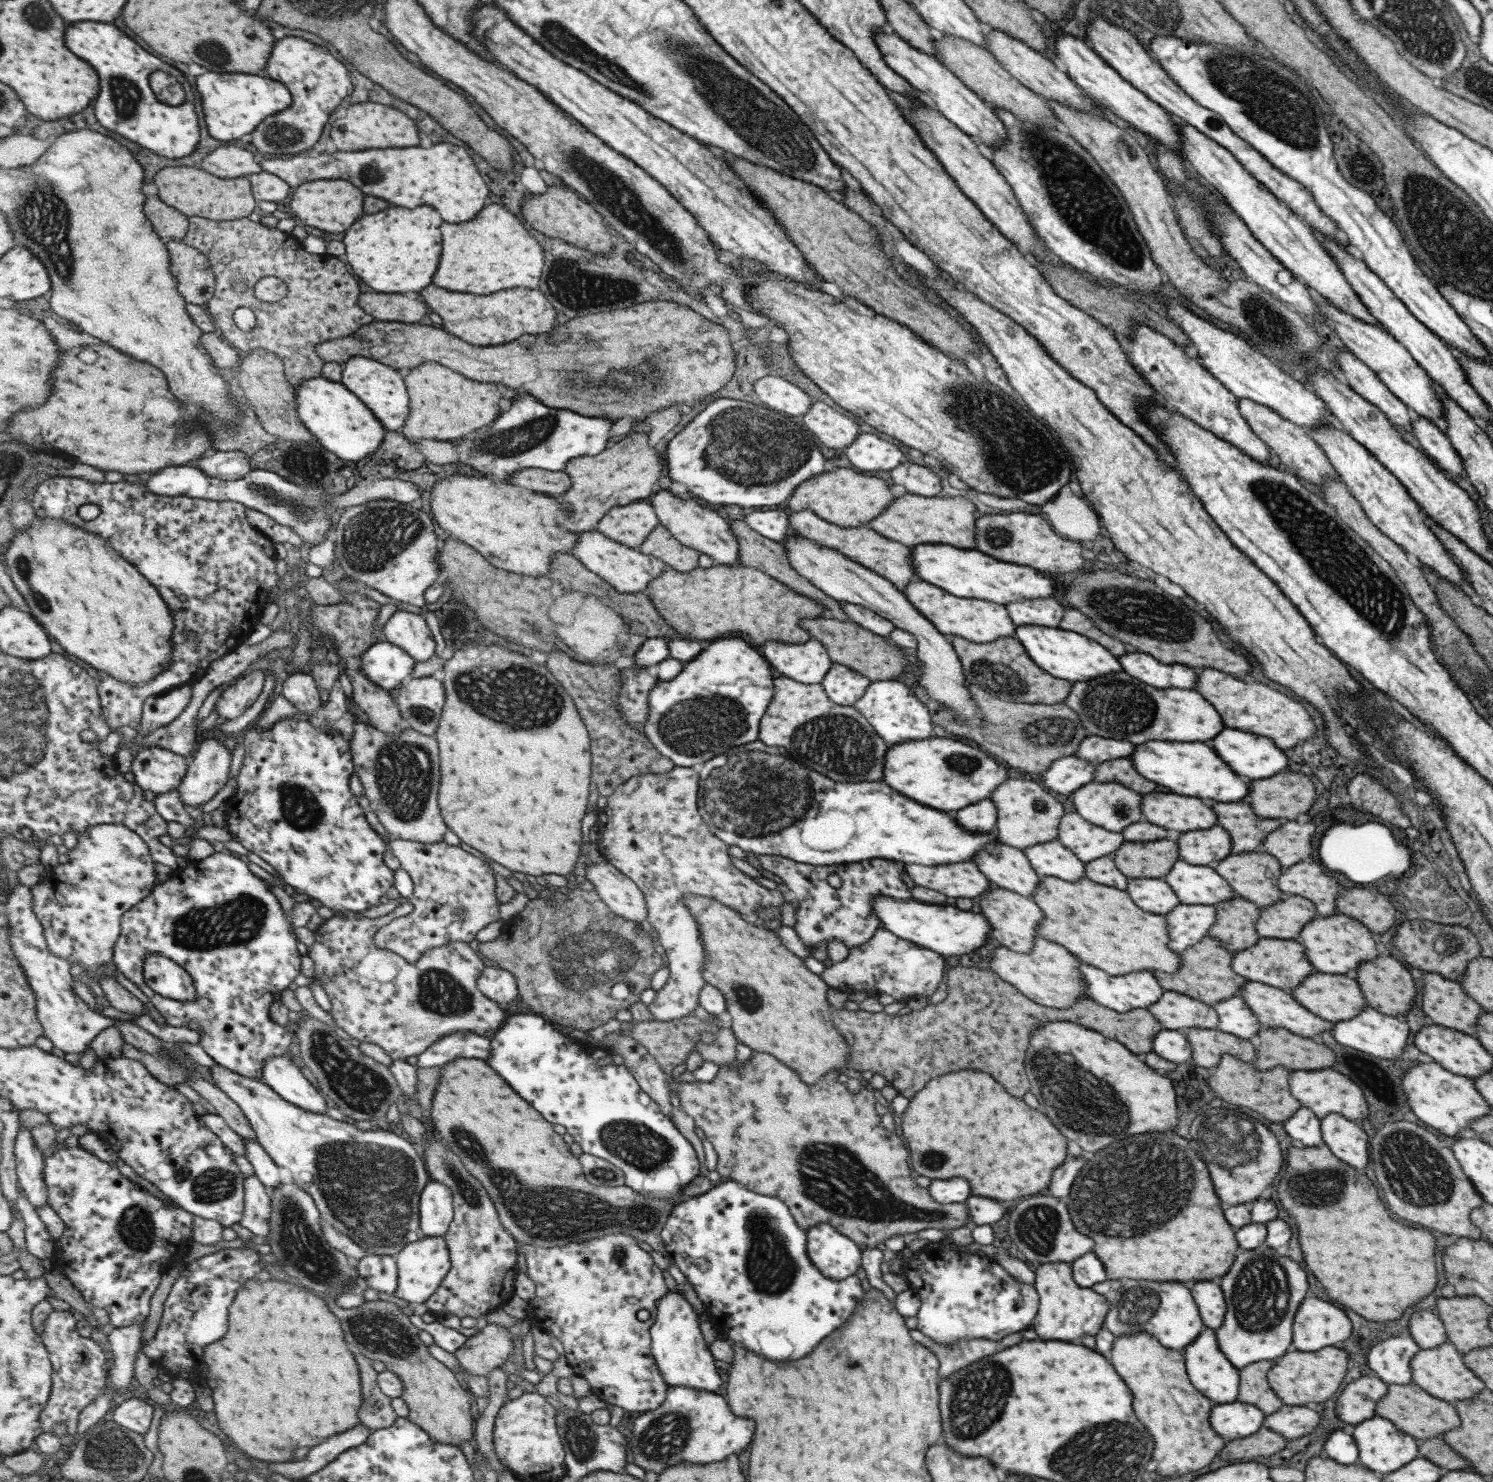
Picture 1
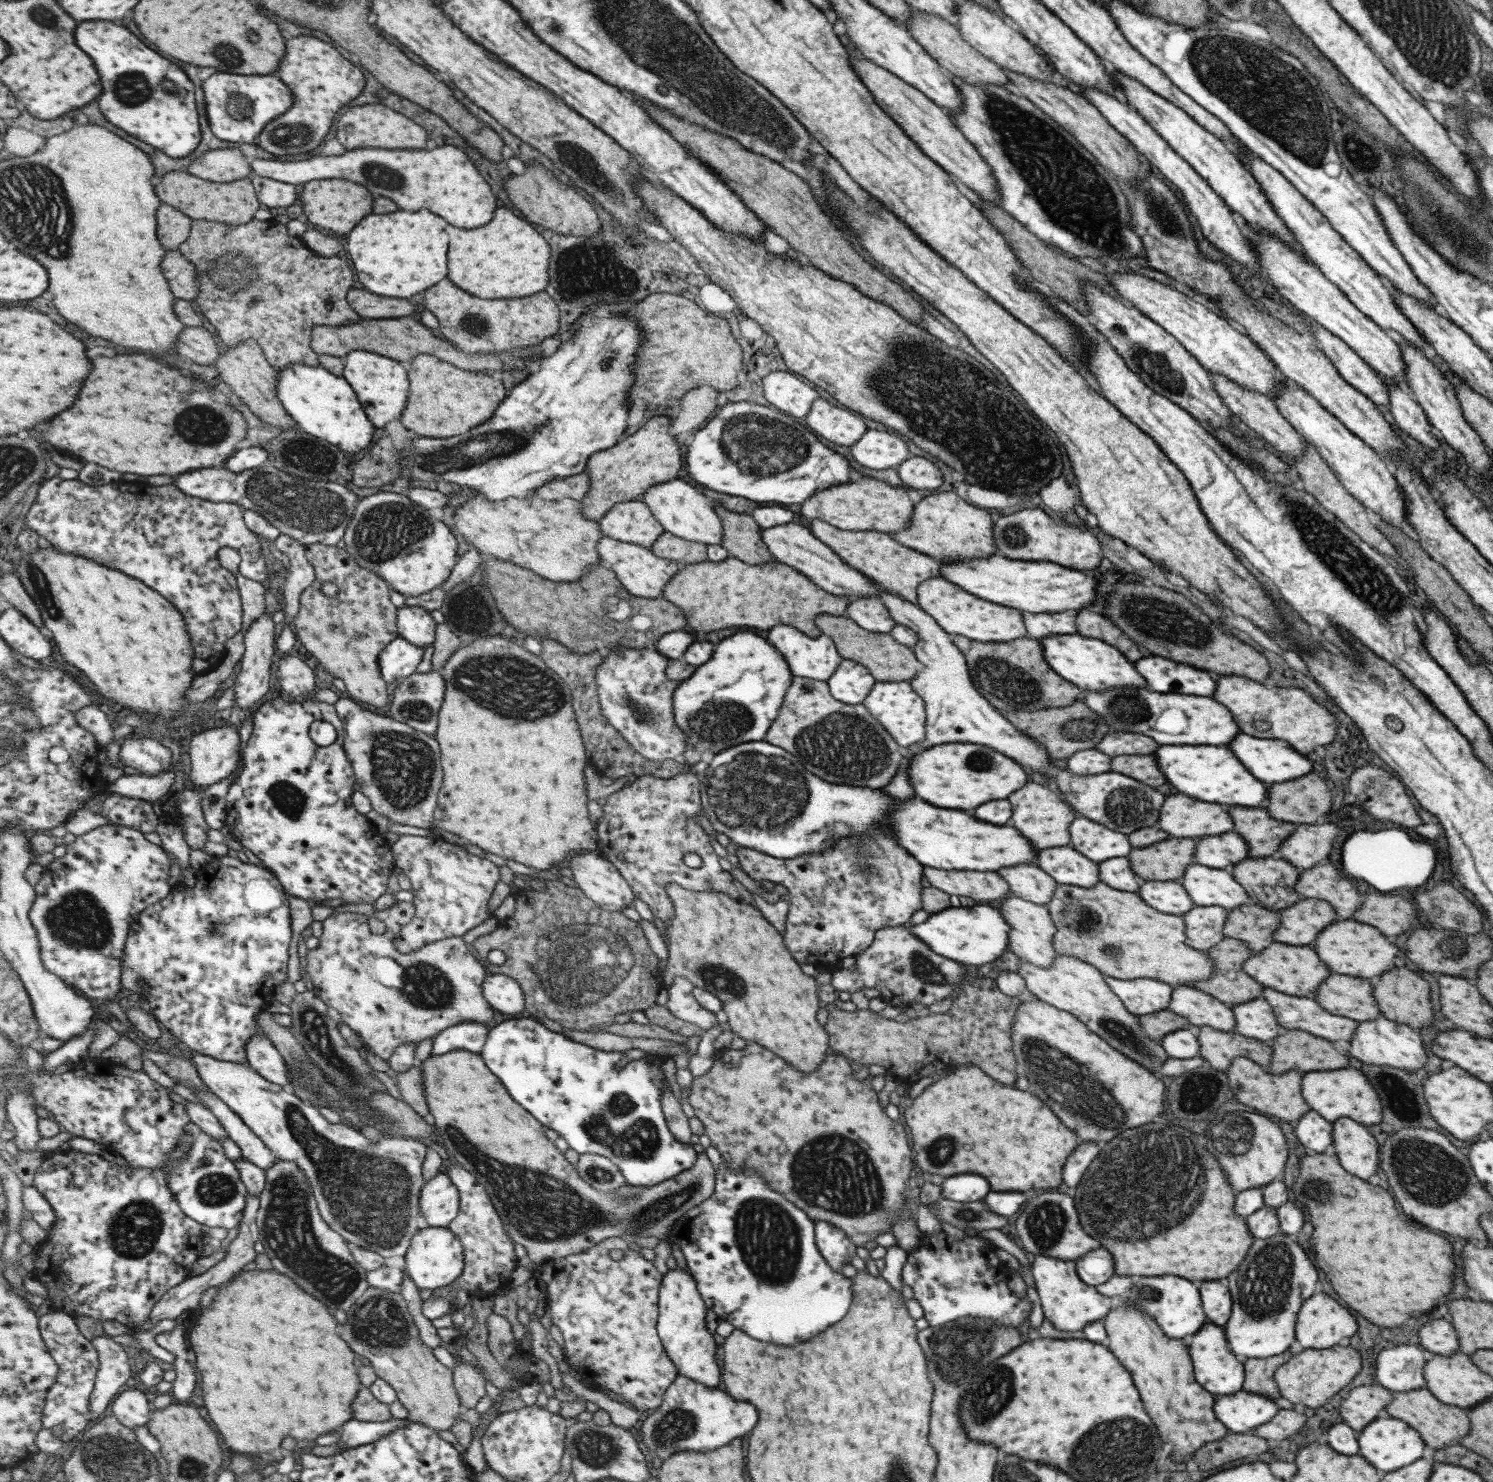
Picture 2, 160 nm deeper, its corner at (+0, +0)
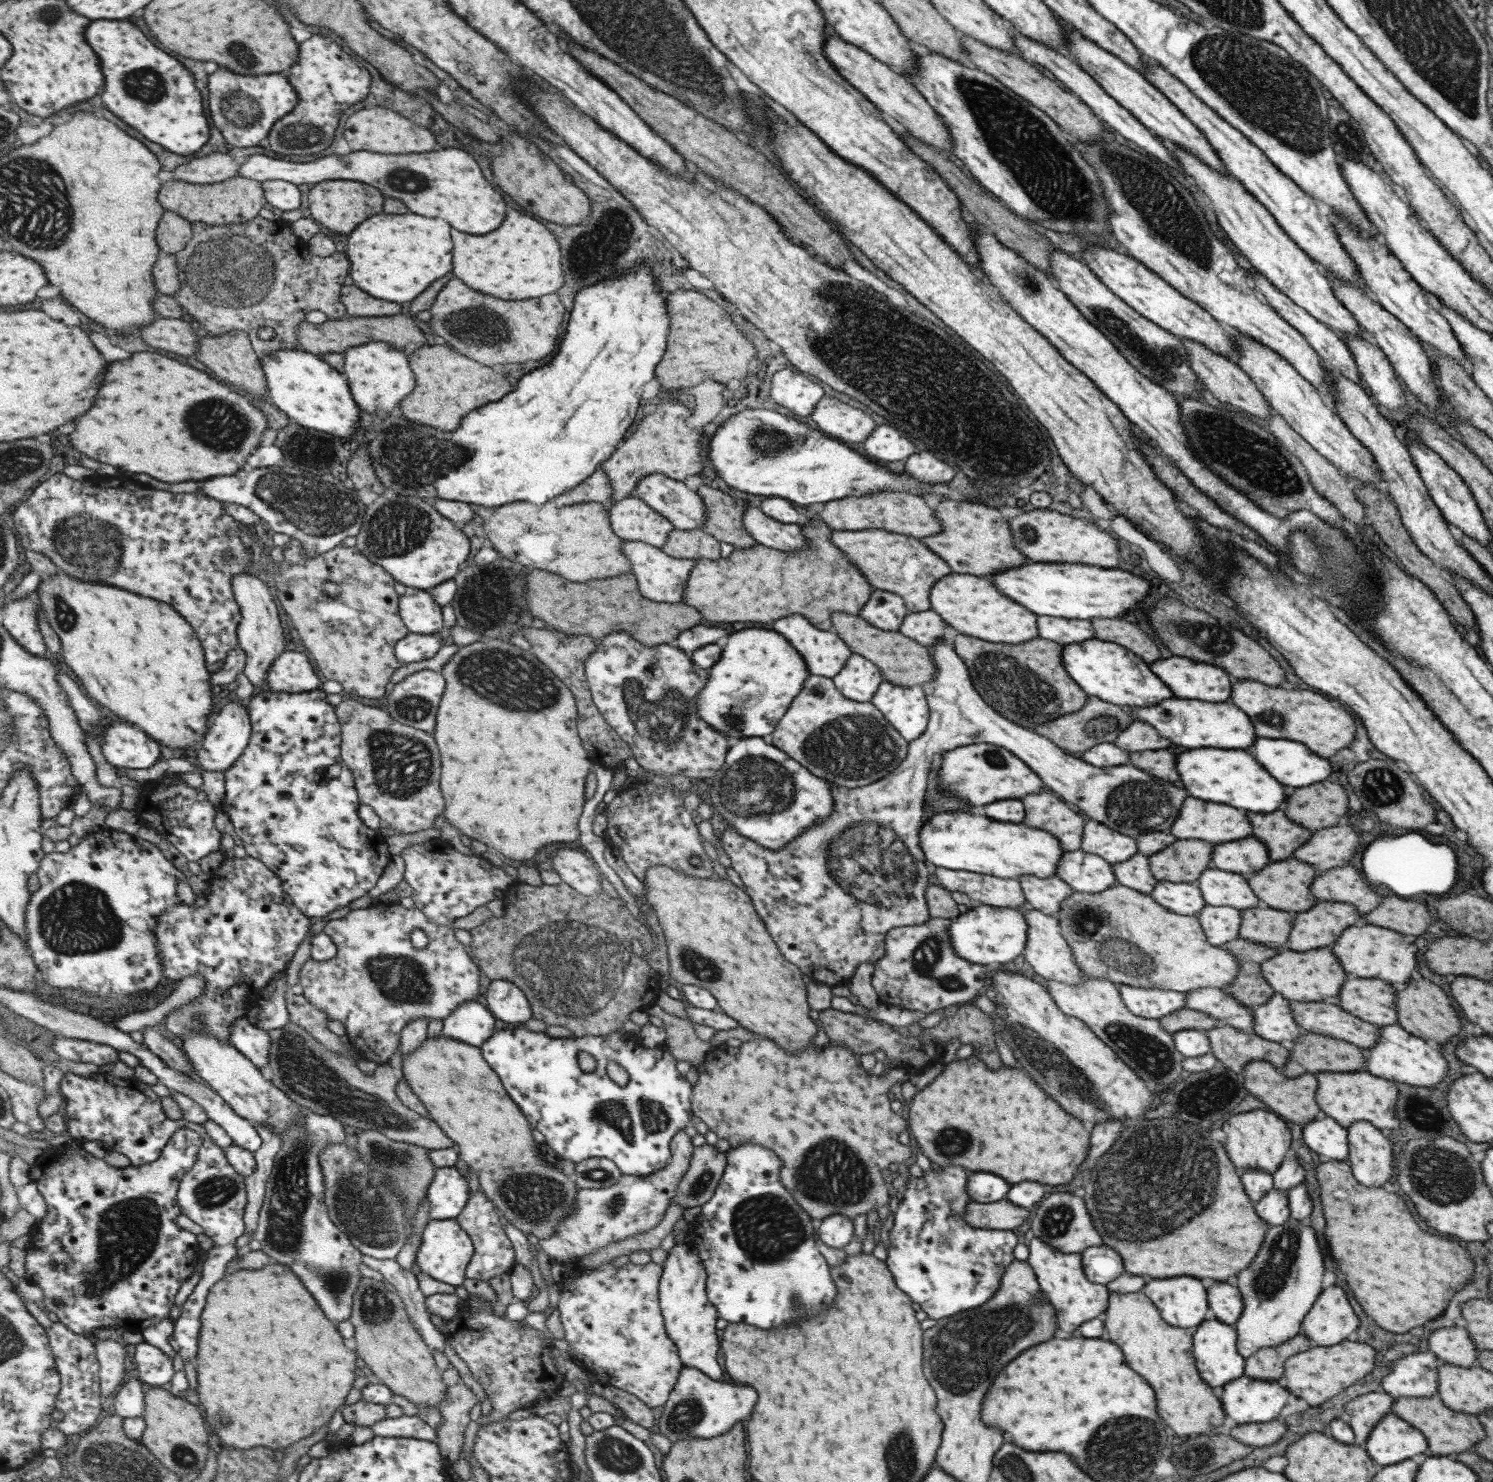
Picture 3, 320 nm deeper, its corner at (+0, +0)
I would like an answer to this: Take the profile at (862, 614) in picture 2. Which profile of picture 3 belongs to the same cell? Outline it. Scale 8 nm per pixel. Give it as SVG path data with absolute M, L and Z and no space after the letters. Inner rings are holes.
M874 589L857 615L871 626L884 631L897 631L906 613L900 596Z

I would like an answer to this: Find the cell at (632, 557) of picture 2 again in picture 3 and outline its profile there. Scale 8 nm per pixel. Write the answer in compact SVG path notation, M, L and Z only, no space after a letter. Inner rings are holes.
M626 541L624 553L632 562L632 572L638 578L640 592L644 597L658 603L683 603L683 600L686 600L688 580L698 561L669 556L663 548L641 541Z

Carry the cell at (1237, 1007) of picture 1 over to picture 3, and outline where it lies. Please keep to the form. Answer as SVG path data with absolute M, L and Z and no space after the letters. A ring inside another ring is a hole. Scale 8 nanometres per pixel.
M1273 993L1265 1004L1253 1007L1252 1030L1257 1036L1271 1042L1293 1042L1304 1029L1295 1024L1290 1011L1290 1001Z

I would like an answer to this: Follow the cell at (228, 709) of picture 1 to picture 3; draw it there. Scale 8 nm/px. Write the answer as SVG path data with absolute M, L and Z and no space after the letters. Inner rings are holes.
M243 571L232 580L232 583L243 616L238 628L238 639L240 647L248 656L244 675L255 684L259 692L259 688L268 684L268 672L272 664L291 646L292 638L283 629L277 602L263 580L249 574L249 571Z

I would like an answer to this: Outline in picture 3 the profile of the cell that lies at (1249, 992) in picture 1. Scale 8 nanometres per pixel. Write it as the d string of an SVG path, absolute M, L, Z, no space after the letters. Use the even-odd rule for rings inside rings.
M1290 1001L1295 1024L1305 1032L1344 1040L1357 1048L1371 1048L1380 1036L1380 1027L1345 1012L1332 1002Z

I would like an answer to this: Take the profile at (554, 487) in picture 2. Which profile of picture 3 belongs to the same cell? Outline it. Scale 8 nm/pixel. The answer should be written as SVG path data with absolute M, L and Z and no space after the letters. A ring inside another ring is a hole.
M603 468L597 469L588 480L553 500L561 508L571 504L599 502L607 505L614 498L614 488Z

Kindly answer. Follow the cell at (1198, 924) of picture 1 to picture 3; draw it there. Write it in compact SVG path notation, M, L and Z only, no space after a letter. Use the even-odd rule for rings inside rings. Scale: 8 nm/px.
M1205 905L1197 914L1206 941L1214 947L1221 947L1238 938L1241 917L1236 908Z

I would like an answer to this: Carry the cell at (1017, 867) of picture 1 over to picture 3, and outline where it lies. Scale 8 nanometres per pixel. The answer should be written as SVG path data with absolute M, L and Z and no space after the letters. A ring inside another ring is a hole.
M1055 874L1049 878L1023 875L1017 876L1017 880L1024 894L1024 899L1035 910L1052 916L1060 909L1062 899L1073 891Z

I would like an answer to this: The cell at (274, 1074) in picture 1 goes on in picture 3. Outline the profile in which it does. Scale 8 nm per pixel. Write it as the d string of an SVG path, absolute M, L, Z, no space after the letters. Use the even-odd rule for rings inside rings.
M245 1017L236 1020L229 1042L232 1045L236 1045L261 1070L265 1070L268 1073L272 1045L270 1031L261 1030L256 1025L251 1024Z

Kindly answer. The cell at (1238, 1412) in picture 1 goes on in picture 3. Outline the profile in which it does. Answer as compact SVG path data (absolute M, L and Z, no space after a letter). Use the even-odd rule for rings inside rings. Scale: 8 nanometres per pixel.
M1244 1374L1222 1388L1220 1405L1237 1425L1273 1420L1289 1396L1279 1381L1250 1379Z

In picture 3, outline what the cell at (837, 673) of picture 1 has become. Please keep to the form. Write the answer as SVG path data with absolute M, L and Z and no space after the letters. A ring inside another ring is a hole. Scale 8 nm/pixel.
M850 653L843 668L833 676L832 684L845 699L868 702L882 681L880 670L869 660Z

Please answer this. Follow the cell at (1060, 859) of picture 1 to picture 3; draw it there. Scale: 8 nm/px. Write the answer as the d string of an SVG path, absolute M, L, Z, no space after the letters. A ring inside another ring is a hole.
M1081 849L1062 852L1055 876L1068 884L1073 891L1095 894L1117 884L1112 865L1100 856Z

